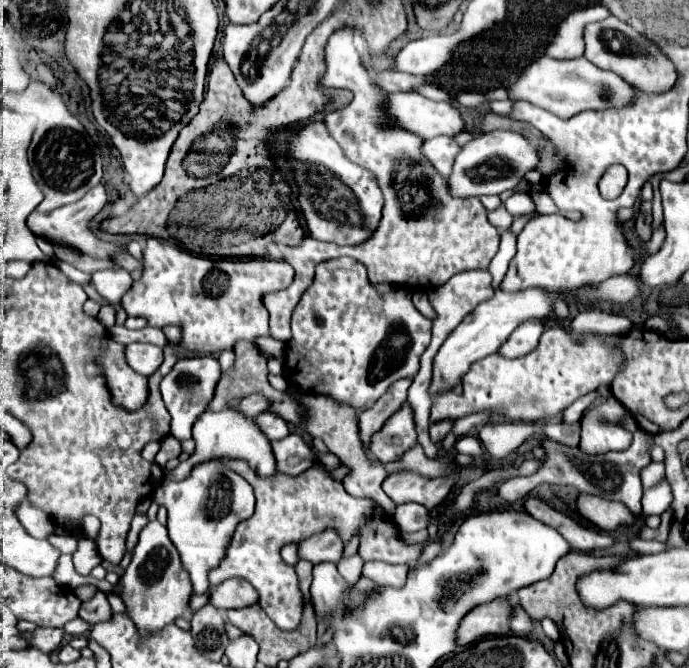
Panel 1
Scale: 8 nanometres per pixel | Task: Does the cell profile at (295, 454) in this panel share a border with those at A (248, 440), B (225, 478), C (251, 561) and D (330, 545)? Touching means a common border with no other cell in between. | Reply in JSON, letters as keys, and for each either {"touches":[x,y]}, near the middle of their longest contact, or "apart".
{"A":{"touches":[273,456]},"B":"apart","C":{"touches":[298,474]},"D":"apart"}

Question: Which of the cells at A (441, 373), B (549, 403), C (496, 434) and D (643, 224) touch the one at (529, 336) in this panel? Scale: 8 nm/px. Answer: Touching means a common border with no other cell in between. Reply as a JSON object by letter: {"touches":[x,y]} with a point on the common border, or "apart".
{"A":{"touches":[518,326]},"B":{"touches":[525,353]},"C":"apart","D":"apart"}

